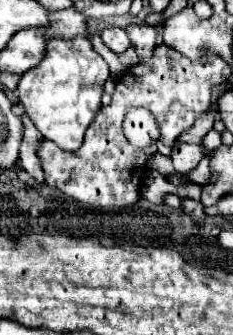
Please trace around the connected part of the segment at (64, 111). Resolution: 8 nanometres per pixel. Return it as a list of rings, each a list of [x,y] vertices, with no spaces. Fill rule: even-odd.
[[[50,38],[40,66],[22,74],[18,82],[18,100],[46,140],[52,140],[62,150],[78,150],[86,128],[102,106],[100,98],[108,78],[108,64],[94,52],[88,38]]]

